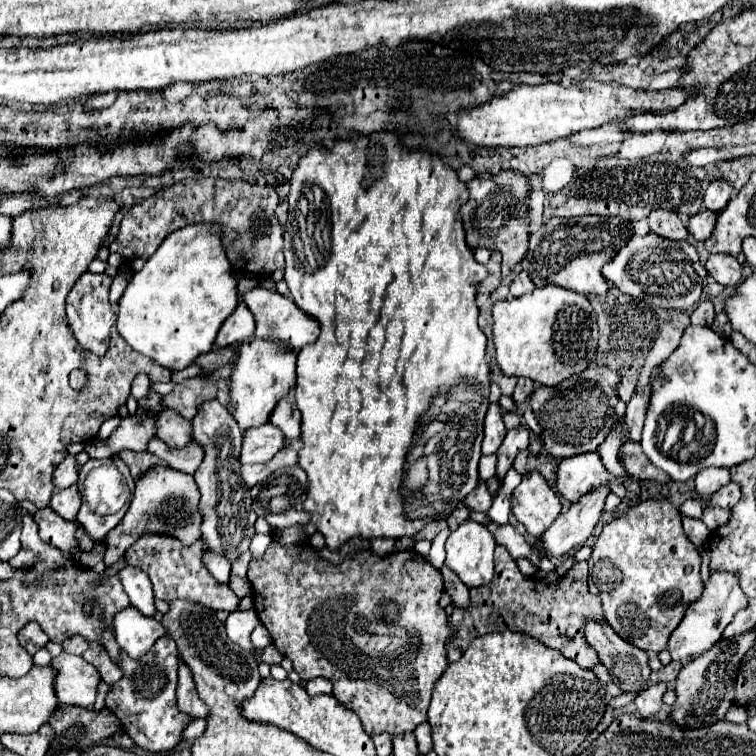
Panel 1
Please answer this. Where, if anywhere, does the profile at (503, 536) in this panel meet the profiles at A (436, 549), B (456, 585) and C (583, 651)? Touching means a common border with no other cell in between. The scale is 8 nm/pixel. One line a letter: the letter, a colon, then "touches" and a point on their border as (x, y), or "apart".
A: apart
B: apart
C: touches (507, 551)

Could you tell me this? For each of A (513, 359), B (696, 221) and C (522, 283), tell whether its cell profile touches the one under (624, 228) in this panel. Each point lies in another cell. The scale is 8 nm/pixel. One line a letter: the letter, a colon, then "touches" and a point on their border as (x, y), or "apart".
A: touches (564, 288)
B: apart
C: touches (529, 276)

